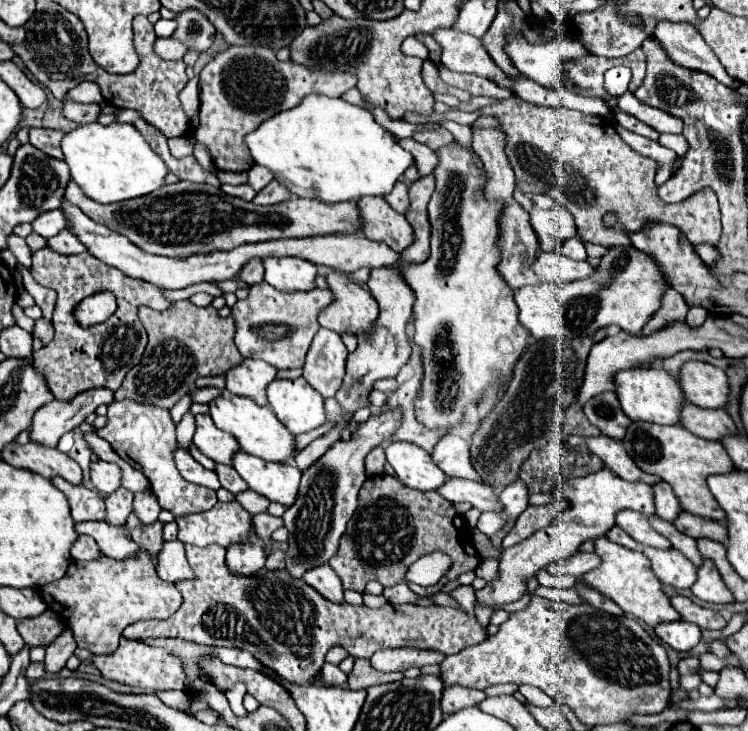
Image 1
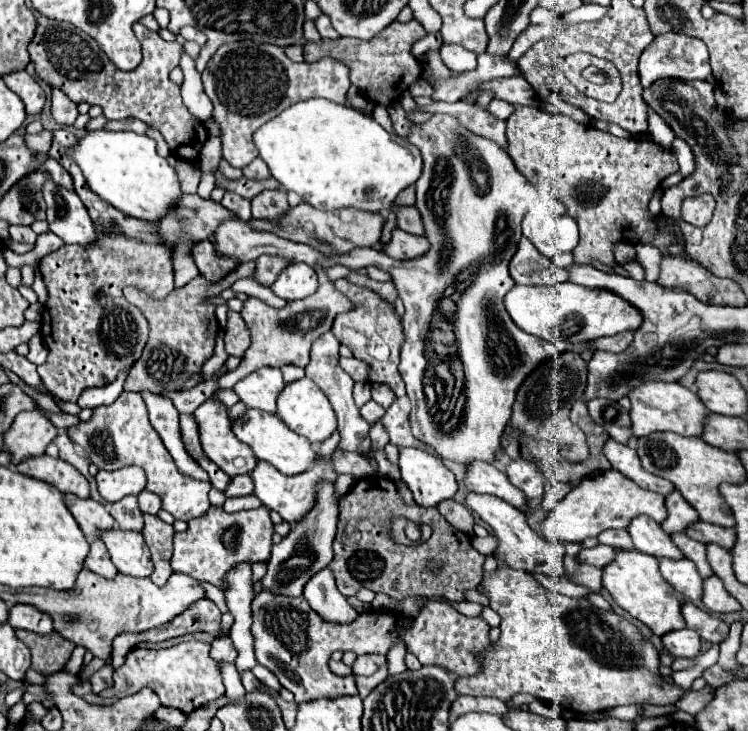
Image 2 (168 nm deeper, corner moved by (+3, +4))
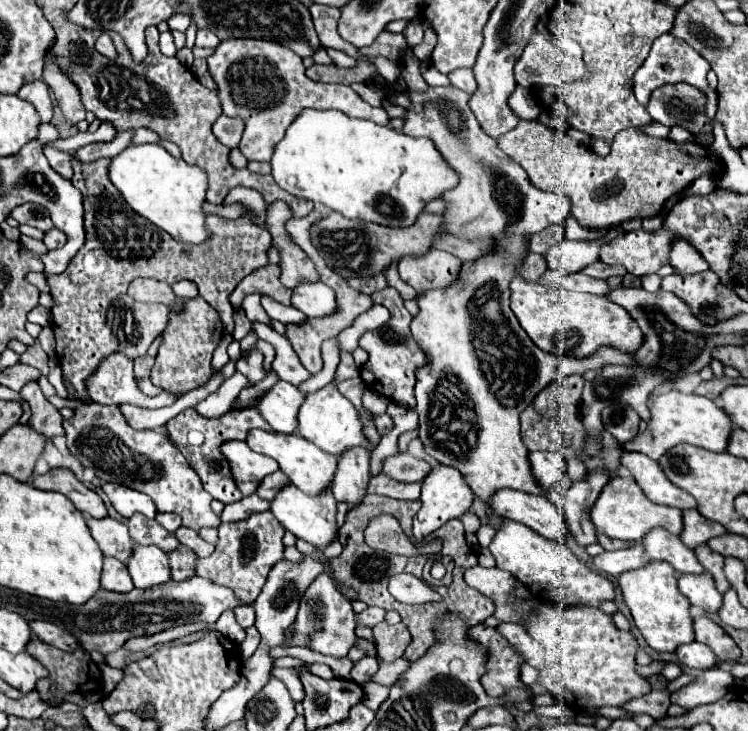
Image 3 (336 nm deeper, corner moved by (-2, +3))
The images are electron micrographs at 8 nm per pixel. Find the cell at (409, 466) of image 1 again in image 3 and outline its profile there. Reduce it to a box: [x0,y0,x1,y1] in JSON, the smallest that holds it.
[413,465,473,541]

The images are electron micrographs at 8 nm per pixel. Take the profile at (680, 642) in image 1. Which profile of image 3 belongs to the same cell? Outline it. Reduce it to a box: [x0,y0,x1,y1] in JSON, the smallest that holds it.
[677,641,717,669]

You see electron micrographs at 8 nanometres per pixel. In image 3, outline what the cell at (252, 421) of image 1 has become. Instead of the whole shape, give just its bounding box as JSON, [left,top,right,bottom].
[247,429,337,495]

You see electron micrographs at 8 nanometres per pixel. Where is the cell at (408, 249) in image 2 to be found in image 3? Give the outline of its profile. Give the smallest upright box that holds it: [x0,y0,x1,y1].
[399,249,461,297]

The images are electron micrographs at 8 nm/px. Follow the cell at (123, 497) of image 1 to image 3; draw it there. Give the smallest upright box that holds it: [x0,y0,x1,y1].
[127,513,181,553]

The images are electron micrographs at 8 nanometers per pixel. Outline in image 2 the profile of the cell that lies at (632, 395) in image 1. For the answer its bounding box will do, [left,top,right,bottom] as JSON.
[628,382,708,436]

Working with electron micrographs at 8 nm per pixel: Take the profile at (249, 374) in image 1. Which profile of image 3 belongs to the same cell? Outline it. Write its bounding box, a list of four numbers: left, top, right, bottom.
[259,381,305,435]

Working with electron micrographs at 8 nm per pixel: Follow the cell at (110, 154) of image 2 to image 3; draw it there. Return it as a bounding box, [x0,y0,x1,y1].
[109,143,211,245]

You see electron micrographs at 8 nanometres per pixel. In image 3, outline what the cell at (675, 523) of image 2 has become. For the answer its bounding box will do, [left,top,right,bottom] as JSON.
[681,509,727,549]

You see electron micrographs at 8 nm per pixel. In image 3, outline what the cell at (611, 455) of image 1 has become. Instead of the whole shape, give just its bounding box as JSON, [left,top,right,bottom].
[621,451,697,509]

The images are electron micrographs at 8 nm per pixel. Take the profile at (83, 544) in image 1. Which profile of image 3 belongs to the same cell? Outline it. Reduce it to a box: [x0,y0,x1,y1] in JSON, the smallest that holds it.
[101,557,133,593]

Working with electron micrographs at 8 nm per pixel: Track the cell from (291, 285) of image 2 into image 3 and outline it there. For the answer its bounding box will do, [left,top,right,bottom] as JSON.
[291,283,337,319]

